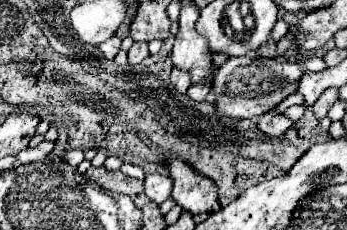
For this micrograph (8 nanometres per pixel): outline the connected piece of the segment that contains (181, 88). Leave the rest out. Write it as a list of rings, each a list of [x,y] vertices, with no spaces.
[[[172,69],[172,75],[170,75],[170,81],[172,81],[172,85],[176,87],[176,91],[178,93],[186,93],[186,89],[190,87],[190,75],[186,75],[186,71],[182,71],[182,69]]]

